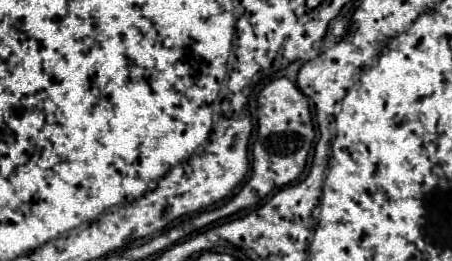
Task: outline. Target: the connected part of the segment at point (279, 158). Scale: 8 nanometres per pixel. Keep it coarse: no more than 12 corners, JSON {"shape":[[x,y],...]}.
{"shape":[[287,78],[259,92],[251,178],[196,230],[261,204],[307,164],[315,128]]}

